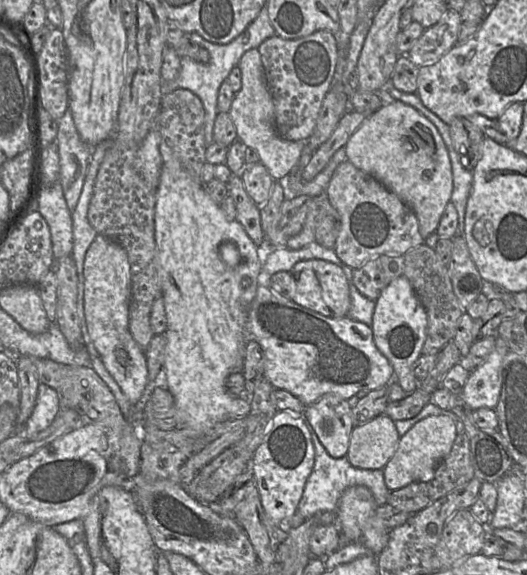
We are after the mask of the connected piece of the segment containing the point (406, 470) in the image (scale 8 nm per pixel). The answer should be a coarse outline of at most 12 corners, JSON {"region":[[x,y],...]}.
{"region":[[428,416],[400,437],[383,468],[392,491],[432,480],[456,425]]}

